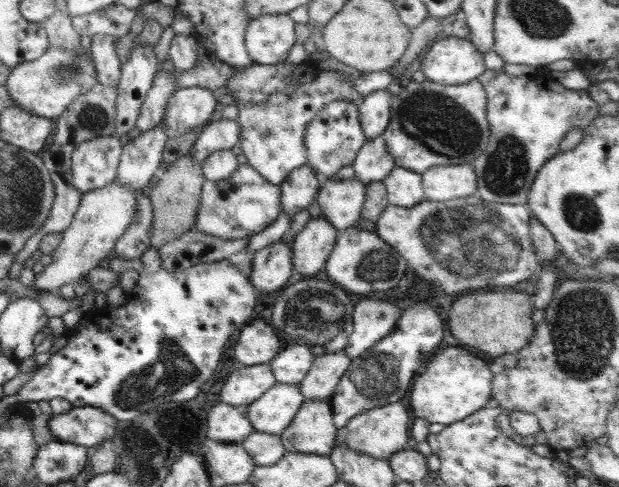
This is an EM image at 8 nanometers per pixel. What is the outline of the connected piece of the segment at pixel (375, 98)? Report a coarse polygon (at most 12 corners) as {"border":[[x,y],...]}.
{"border":[[394,89],[362,98],[360,124],[367,138],[390,122]]}

